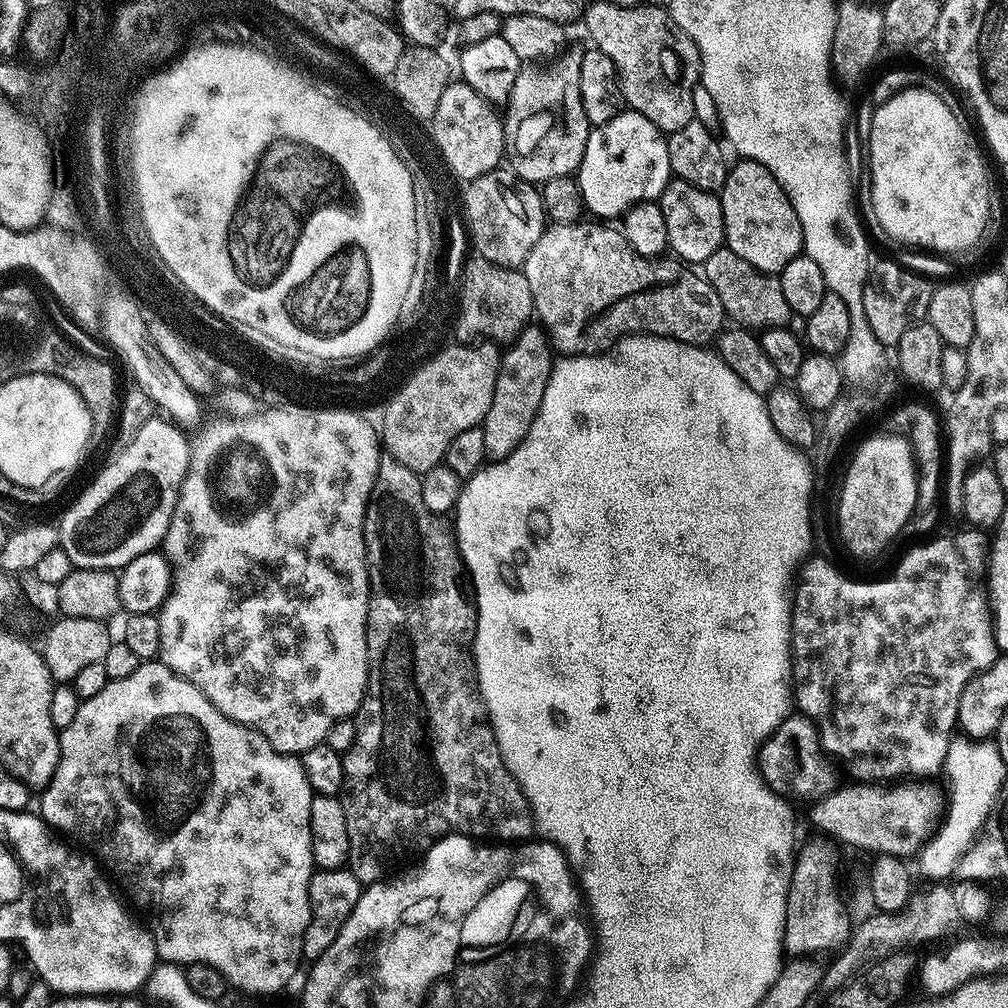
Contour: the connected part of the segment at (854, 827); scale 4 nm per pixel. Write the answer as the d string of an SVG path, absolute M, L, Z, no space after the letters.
M928 778L892 782L887 786L880 782L848 782L845 788L844 785L837 787L829 796L811 805L812 824L841 845L849 844L871 854L915 857L932 839L946 811L946 796L941 785L939 788L931 783L934 782Z

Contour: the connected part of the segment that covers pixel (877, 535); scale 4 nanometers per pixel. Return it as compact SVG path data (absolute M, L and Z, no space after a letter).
M892 435L896 436L872 436L862 441L844 472L836 520L840 523L840 536L845 546L856 556L878 555L916 512L916 461L912 458L911 445L901 435Z

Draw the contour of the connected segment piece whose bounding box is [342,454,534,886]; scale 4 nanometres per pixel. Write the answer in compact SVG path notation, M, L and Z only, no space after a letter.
M384 454L384 455L381 455L381 457L380 457L380 469L379 469L379 470L378 470L378 474L377 474L377 475L376 475L376 485L375 485L375 486L374 486L374 487L373 487L373 488L372 488L372 493L371 493L371 494L370 494L370 498L369 498L369 499L368 499L368 505L367 505L367 506L366 506L366 514L365 514L365 515L364 515L364 541L365 541L365 542L366 542L366 562L367 562L367 563L368 563L368 691L367 691L367 692L365 692L365 693L364 693L364 700L363 700L363 702L362 702L362 703L360 703L360 710L359 710L359 712L357 712L357 713L356 713L356 715L355 715L355 717L354 717L354 719L355 719L355 722L356 722L356 733L355 733L355 734L354 734L354 746L350 746L350 750L349 750L349 751L348 751L348 752L346 752L346 753L343 753L343 758L344 758L344 791L343 791L343 793L342 793L342 799L343 799L343 802L344 802L344 809L345 809L345 810L346 810L346 834L350 834L350 850L349 850L349 851L348 851L348 862L347 862L347 865L346 865L346 867L347 867L347 869L348 869L348 871L350 871L350 872L352 872L352 873L353 873L353 874L354 874L354 878L358 878L358 882L359 882L359 883L360 883L360 885L361 885L361 886L367 886L367 885L370 885L370 884L375 884L375 883L376 883L376 881L378 881L378 880L382 880L382 879L385 879L385 877L387 877L387 876L388 876L388 875L389 875L389 873L391 873L391 872L388 872L388 871L390 871L390 870L391 870L391 868L392 868L392 867L394 867L394 866L395 866L395 864L400 864L400 863L402 863L402 862L403 862L403 860L408 860L408 859L410 859L410 858L411 858L411 856L416 856L416 857L415 857L415 858L420 858L420 857L423 857L423 855L424 855L424 853L425 853L425 852L427 852L427 851L428 851L428 849L430 849L430 848L432 848L432 847L433 847L433 846L434 846L434 845L436 845L436 844L437 844L437 842L439 842L439 840L441 840L441 839L442 839L442 838L443 838L443 836L447 836L447 835L449 835L449 834L455 834L455 835L457 835L457 836L471 836L471 837L473 837L473 838L479 838L479 839L480 839L480 840L481 840L481 841L484 841L484 842L524 842L524 841L527 841L527 840L528 840L528 839L529 839L529 837L531 837L531 836L528 836L528 835L530 835L530 834L531 834L531 835L533 835L533 832L534 832L534 821L533 821L533 819L532 819L532 807L530 807L530 805L529 805L529 804L528 804L528 799L527 799L527 798L526 798L526 794L525 794L525 793L524 793L524 792L523 792L523 791L522 791L522 789L521 789L521 788L520 788L520 787L519 787L519 786L518 786L518 782L517 782L517 781L516 781L516 779L515 779L515 778L514 778L514 777L512 777L512 775L511 775L511 774L510 774L510 770L509 770L509 769L508 769L508 768L507 768L507 766L505 766L505 765L504 765L504 759L503 759L503 758L502 758L502 754L501 754L501 753L500 753L500 747L499 747L499 746L498 746L498 742L497 742L497 741L496 741L496 735L495 735L495 734L494 734L494 730L493 730L493 729L492 729L492 724L491 724L491 722L489 722L489 720L488 720L488 710L487 710L487 708L485 708L485 707L484 707L484 699L482 699L482 698L481 698L481 696L480 696L480 684L479 684L479 683L478 683L478 682L477 682L477 681L476 681L476 658L475 658L475 655L474 655L474 645L475 645L475 643L476 643L476 605L475 605L475 603L473 603L473 601L472 601L472 600L471 600L471 599L470 599L470 596L469 596L469 593L468 593L468 592L467 592L467 591L466 591L466 588L465 588L465 592L466 592L466 593L464 593L464 588L463 588L463 586L462 586L462 585L460 585L460 572L461 572L461 576L462 576L462 561L461 561L461 559L460 559L460 549L459 549L459 548L457 548L457 546L456 546L456 534L455 534L455 531L454 531L454 528L453 528L453 525L452 525L452 524L451 524L451 523L449 523L449 521L448 521L448 524L447 524L447 522L446 522L446 521L444 521L444 520L447 520L447 519L445 519L445 517L444 517L444 516L443 516L443 515L441 515L441 513L439 513L439 512L431 512L431 510L429 510L429 509L428 509L428 507L427 507L427 506L426 506L426 502L422 502L422 486L421 486L421 485L420 485L420 482L421 482L421 477L420 477L420 476L419 476L419 475L417 475L417 473L414 473L414 472L411 472L411 471L410 471L410 469L409 469L409 468L407 468L407 467L406 467L406 466L402 466L402 465L401 465L401 464L400 464L400 463L398 463L398 461L396 461L396 459L395 459L395 458L393 458L393 456L389 456L389 455L387 455L387 454Z

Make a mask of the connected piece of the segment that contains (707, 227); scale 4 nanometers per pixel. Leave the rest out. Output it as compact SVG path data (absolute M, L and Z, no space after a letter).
M673 178L665 186L658 203L666 218L668 248L676 251L673 253L681 261L692 266L703 265L704 260L725 243L722 206L717 193L698 190L698 186L690 186L690 182Z

